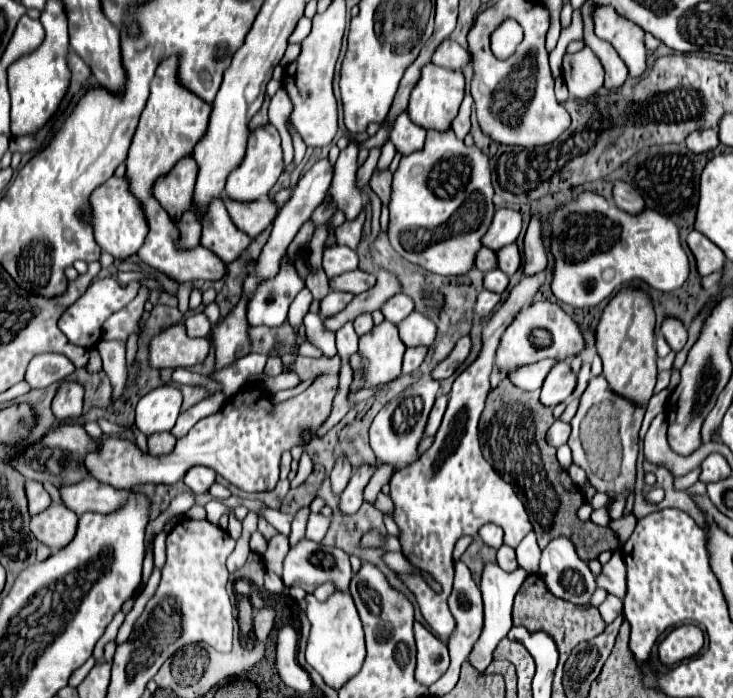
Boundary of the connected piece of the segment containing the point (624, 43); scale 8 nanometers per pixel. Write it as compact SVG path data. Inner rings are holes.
M598 5L592 13L594 35L608 41L620 59L626 63L632 79L638 79L646 71L646 45L644 29L634 21L622 17L612 5Z

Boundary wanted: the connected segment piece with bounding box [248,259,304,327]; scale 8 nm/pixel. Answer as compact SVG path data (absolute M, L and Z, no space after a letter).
M282 261L280 273L270 283L264 283L248 303L248 323L252 327L266 325L276 327L286 321L288 307L298 291L304 287L304 281L298 277L296 269Z

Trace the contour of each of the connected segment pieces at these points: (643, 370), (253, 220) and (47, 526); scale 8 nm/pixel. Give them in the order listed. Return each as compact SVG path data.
M638 287L620 289L604 307L596 327L596 349L604 363L604 377L612 391L646 405L656 385L656 345L654 345L656 315L652 297Z
M268 197L258 199L256 203L228 203L228 199L224 199L224 205L236 227L252 239L268 229L278 215L278 207Z
M50 505L46 511L32 517L30 523L36 539L48 545L52 551L66 547L78 529L78 515L68 511L64 505Z

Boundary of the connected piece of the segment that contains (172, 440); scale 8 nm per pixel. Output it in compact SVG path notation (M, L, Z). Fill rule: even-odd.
M168 431L148 437L148 449L150 449L152 457L168 455L168 453L174 451L174 447L176 447L176 437L172 433L168 433Z

